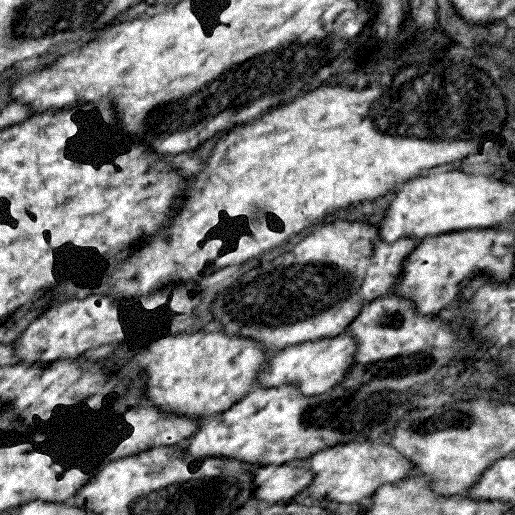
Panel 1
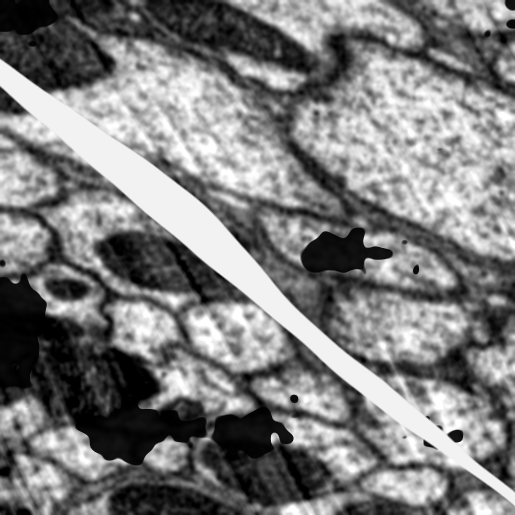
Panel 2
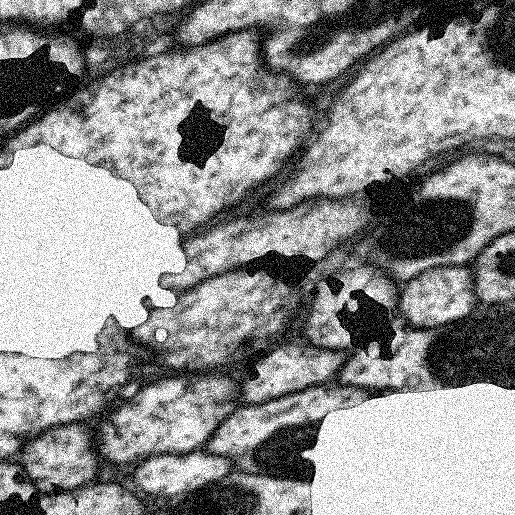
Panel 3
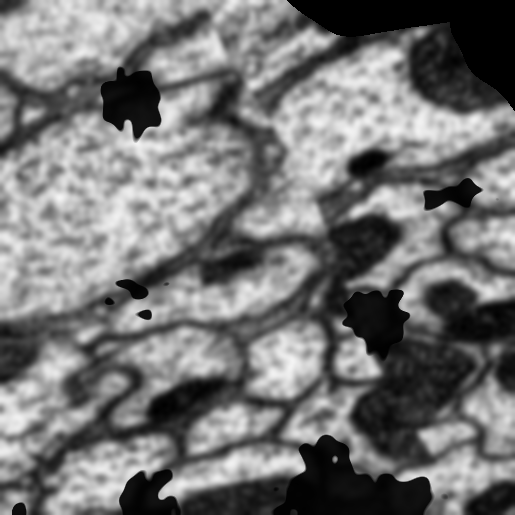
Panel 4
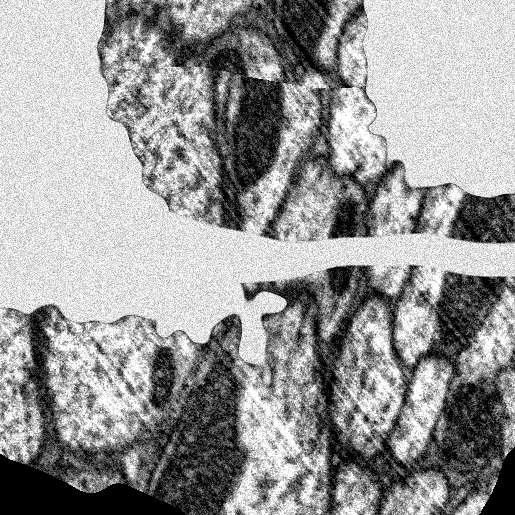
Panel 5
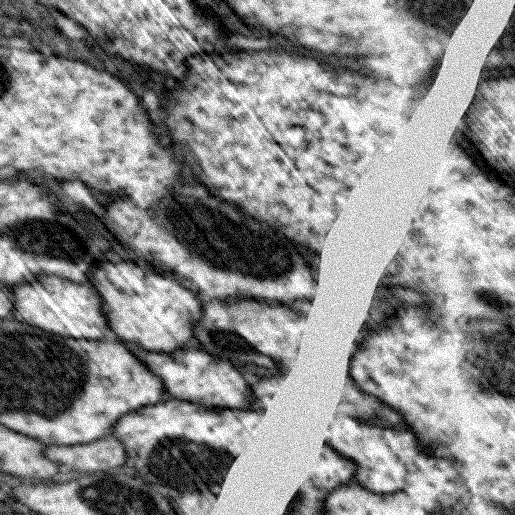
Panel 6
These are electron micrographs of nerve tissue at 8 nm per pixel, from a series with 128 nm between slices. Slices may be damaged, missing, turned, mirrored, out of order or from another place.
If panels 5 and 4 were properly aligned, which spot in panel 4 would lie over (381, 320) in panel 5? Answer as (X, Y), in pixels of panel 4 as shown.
(185, 449)

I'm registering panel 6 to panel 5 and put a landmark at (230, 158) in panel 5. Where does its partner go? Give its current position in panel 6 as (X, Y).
(284, 240)

